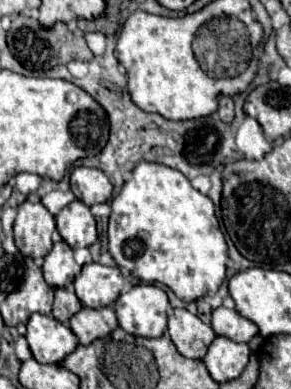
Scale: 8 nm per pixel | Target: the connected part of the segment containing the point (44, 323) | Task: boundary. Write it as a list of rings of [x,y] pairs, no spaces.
[[[41,313],[29,317],[25,339],[33,357],[47,365],[61,363],[77,347],[77,337],[69,327],[55,321],[51,315]]]

